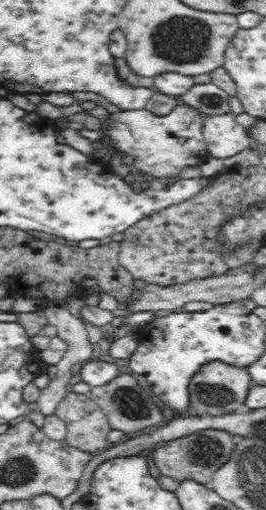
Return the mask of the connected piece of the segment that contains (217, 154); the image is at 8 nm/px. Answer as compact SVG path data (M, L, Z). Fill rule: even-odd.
M233 114L204 117L204 136L206 140L207 156L211 158L229 158L249 148L249 138L246 129L239 125Z

